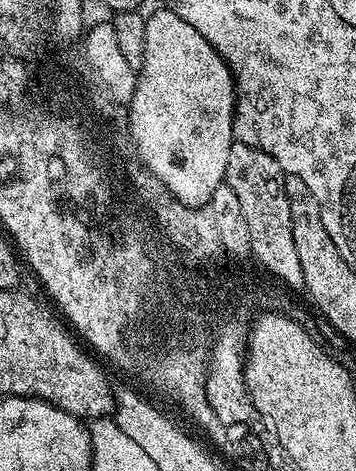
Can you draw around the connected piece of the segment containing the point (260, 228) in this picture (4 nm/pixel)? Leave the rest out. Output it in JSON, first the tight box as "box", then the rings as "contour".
{"box":[224,141,305,288],"contour":[[[234,141],[231,152],[227,155],[224,185],[229,186],[235,196],[239,196],[239,208],[243,208],[243,216],[247,216],[247,228],[251,231],[254,259],[260,265],[262,262],[281,281],[278,283],[289,288],[301,288],[305,284],[305,273],[303,264],[299,262],[299,252],[295,250],[291,204],[285,191],[285,176],[281,165],[267,156],[267,152]]]}

